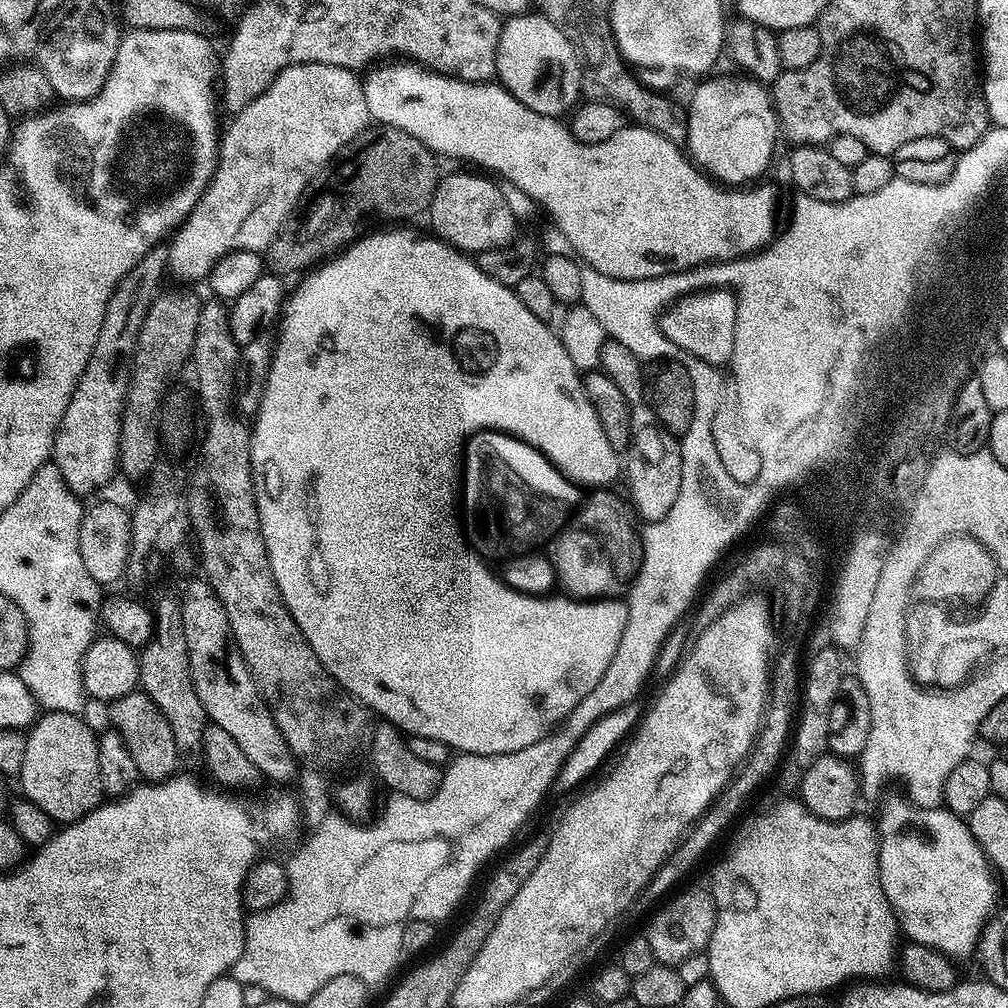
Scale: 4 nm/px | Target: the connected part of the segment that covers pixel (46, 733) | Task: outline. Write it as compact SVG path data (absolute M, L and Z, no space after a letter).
M45 711L26 732L26 755L18 777L21 793L61 825L82 819L106 796L98 774L98 736L84 718L75 712Z

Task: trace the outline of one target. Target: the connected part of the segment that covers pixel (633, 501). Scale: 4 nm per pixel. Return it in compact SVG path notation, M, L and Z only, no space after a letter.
M639 406L632 409L632 443L626 453L626 480L628 476L628 492L630 504L634 509L635 515L641 521L651 522L654 520L667 520L670 510L678 502L678 490L682 490L682 450L680 449L680 440L667 432L651 407Z

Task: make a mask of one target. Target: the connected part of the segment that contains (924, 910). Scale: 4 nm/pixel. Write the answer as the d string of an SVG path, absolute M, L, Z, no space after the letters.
M900 796L890 797L880 808L878 870L882 890L909 941L961 958L977 947L980 931L997 907L994 869L959 815L944 806L919 808Z

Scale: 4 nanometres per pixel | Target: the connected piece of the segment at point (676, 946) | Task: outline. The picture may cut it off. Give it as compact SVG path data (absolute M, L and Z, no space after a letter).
M704 887L688 888L685 892L679 892L677 891L671 899L664 902L669 902L669 904L661 903L647 917L649 920L646 935L650 942L650 950L654 954L657 964L675 966L686 962L686 958L705 951L710 942L710 938L714 934L716 903L712 900L711 891L707 887Z

